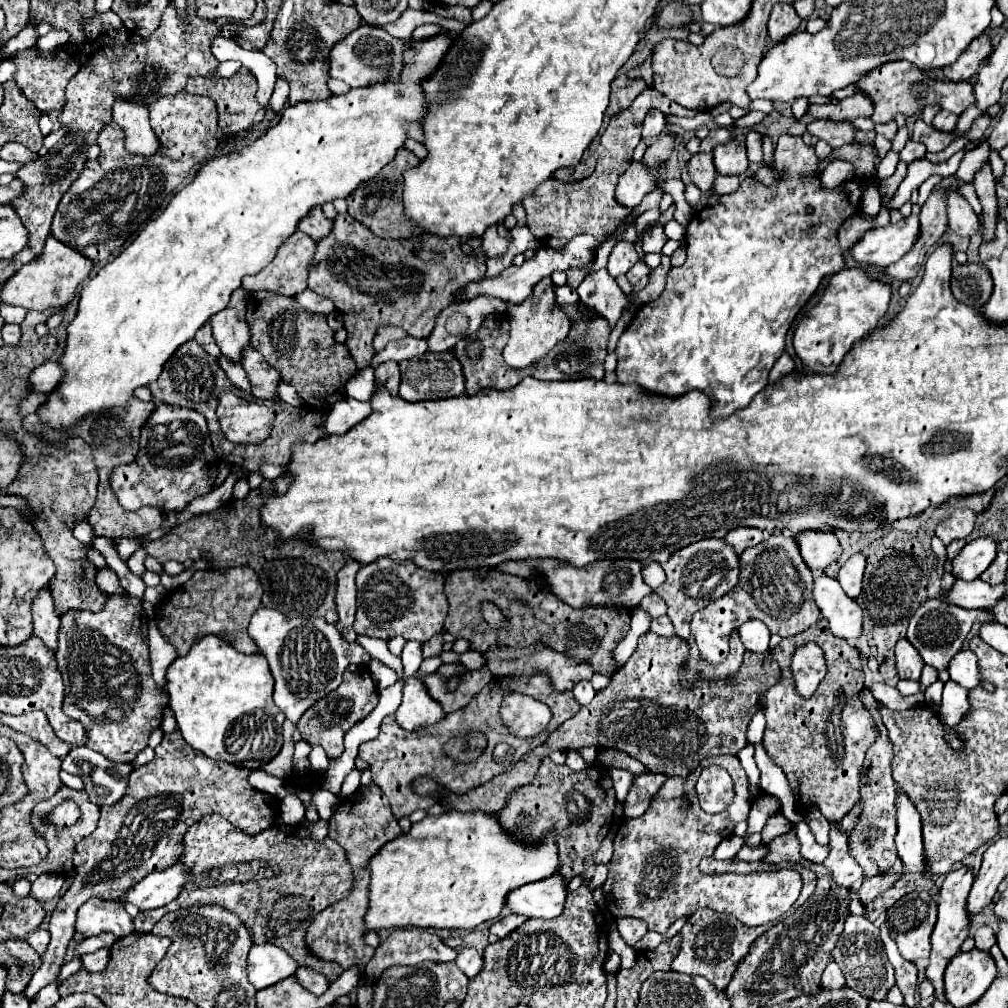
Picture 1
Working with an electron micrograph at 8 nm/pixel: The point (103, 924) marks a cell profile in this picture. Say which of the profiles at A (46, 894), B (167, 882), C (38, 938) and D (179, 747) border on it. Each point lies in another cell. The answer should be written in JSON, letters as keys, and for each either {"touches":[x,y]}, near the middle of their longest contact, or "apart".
{"A":"apart","B":{"touches":[120,904]},"C":"apart","D":{"touches":[85,902]}}

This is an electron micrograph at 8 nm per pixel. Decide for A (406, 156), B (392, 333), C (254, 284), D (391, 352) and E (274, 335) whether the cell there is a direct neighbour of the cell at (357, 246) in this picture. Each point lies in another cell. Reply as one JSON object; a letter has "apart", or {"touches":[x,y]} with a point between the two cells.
{"A":{"touches":[374,233]},"B":{"touches":[384,327]},"C":{"touches":[309,265]},"D":{"touches":[416,336]},"E":{"touches":[351,356]}}

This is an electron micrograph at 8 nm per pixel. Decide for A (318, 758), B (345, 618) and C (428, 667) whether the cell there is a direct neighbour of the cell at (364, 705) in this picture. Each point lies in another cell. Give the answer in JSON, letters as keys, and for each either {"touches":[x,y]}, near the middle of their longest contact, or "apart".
{"A":{"touches":[323,749]},"B":"apart","C":"apart"}

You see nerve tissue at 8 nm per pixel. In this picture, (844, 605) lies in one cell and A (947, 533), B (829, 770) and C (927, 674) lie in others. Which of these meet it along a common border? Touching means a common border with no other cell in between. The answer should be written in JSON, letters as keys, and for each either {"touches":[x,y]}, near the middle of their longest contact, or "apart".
{"A":"apart","B":{"touches":[832,633]},"C":"apart"}

